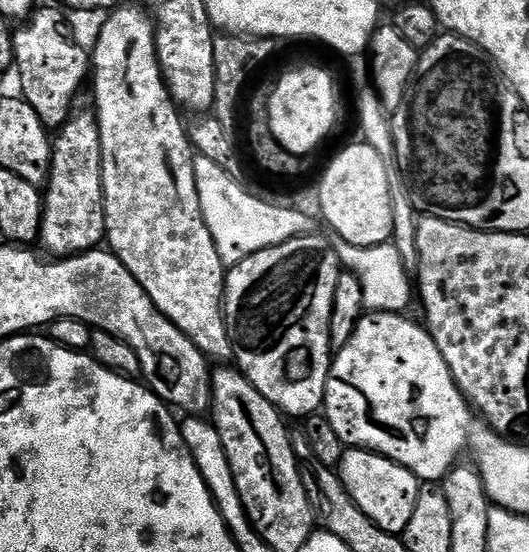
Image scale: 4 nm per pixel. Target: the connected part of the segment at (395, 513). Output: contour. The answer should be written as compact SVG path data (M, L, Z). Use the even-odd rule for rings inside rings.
M348 448L343 451L338 465L338 473L346 492L386 532L403 535L406 524L410 524L410 515L414 512L414 503L418 500L421 481L404 466L383 458L373 450Z

